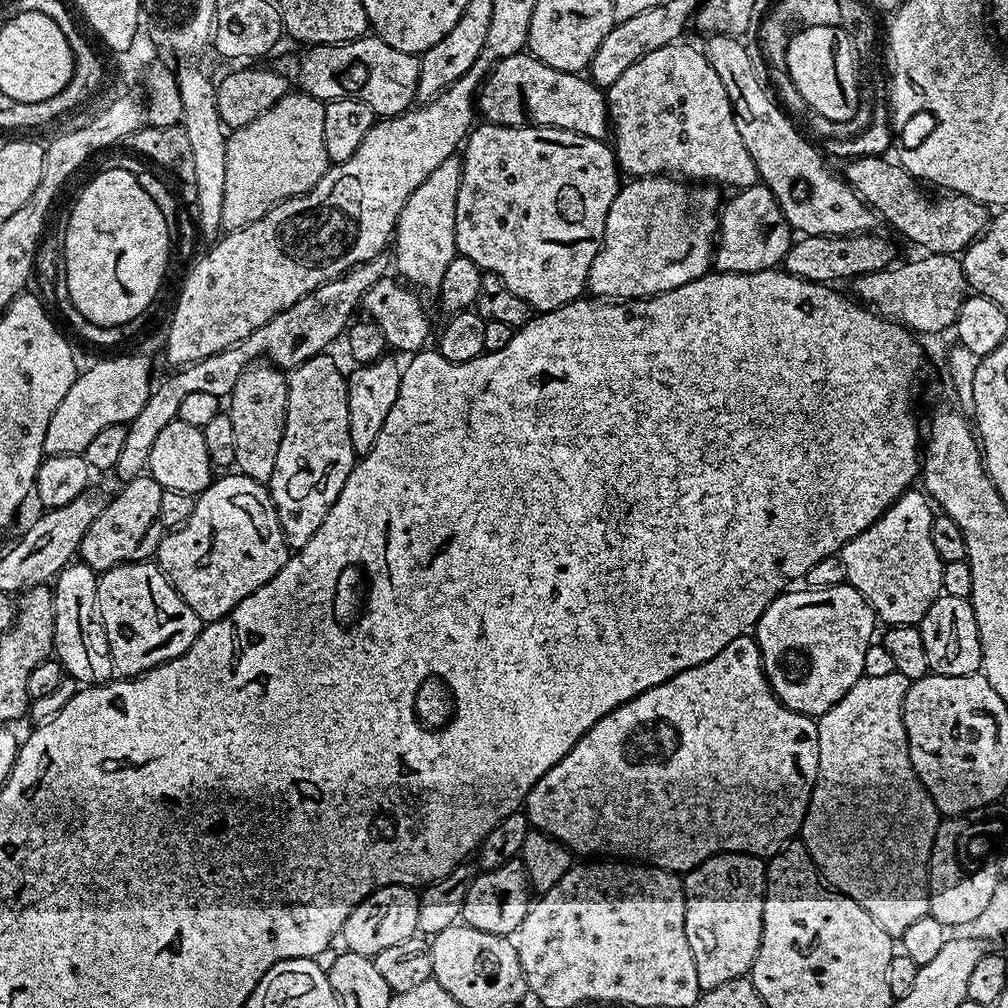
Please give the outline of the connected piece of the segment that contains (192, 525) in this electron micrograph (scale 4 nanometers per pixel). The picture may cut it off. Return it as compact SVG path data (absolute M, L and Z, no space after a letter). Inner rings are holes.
M217 475L208 489L196 496L194 514L190 514L188 521L180 528L165 531L154 553L155 563L160 565L174 590L178 590L180 597L188 603L190 610L194 610L194 614L198 614L202 622L220 620L232 612L234 606L242 602L242 598L254 594L254 590L270 582L270 578L274 578L278 570L286 566L290 555L272 499L265 499L264 504L251 508L244 500L251 498L253 489L239 479L227 480L224 476L227 475Z

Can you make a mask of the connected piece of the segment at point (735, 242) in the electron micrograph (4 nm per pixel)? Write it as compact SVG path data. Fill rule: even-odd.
M762 182L750 185L749 188L739 189L732 201L723 205L718 217L720 230L714 240L714 268L718 272L733 272L734 274L750 274L761 272L767 268L783 265L784 256L790 250L794 239L794 230L786 222L778 202L772 192Z

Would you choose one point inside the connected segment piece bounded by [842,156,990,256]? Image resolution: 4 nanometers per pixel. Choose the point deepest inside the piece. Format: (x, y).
(948, 226)

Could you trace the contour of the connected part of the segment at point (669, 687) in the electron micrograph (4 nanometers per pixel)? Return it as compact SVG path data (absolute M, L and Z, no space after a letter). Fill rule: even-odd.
M745 634L730 642L714 658L693 668L674 674L666 682L630 698L622 706L606 714L594 728L582 734L580 742L542 778L524 799L522 808L529 825L537 832L552 836L560 844L565 844L569 852L580 858L623 858L628 862L639 862L654 868L665 868L667 872L687 874L721 852L745 852L747 856L771 857L780 851L799 833L804 824L804 815L812 797L812 787L818 778L818 726L816 720L800 712L790 710L772 693L772 687L764 677L764 667L760 661L760 647L751 635Z

